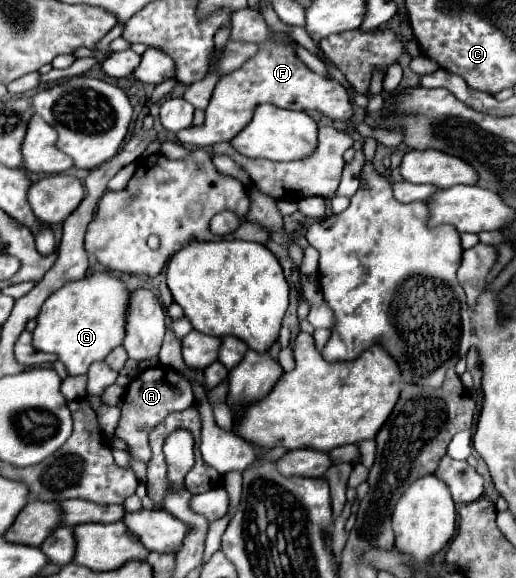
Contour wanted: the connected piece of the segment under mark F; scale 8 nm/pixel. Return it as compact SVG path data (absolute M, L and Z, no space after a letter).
M278 40L260 44L256 56L252 56L242 68L236 72L222 76L214 88L210 104L206 108L206 122L202 126L192 126L188 130L180 130L176 140L184 146L214 146L216 142L230 142L244 124L252 118L252 112L258 104L274 104L288 110L310 110L320 112L330 120L350 120L352 106L350 96L344 86L336 80L326 80L314 74L296 54L290 44L282 44Z

